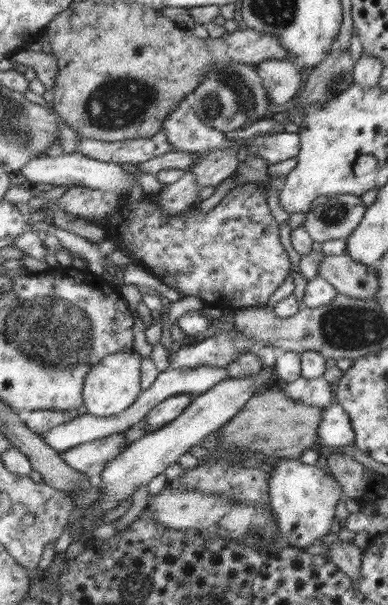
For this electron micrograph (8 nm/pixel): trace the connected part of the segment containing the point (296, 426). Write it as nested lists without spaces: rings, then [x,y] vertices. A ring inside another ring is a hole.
[[[277,388],[261,389],[245,402],[239,412],[220,426],[218,446],[222,450],[244,448],[261,452],[266,457],[298,459],[303,450],[316,445],[316,428],[323,409],[295,403]]]

